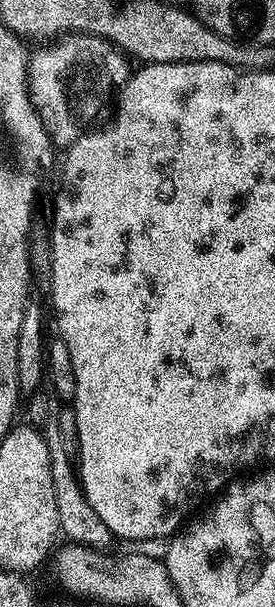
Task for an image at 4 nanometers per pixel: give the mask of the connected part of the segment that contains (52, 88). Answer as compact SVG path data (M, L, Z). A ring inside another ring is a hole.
M95 35L66 37L54 46L56 47L44 52L39 59L37 56L36 66L30 75L34 88L32 98L50 138L59 148L65 149L101 120L98 118L105 113L106 106L108 111L116 92L130 78L132 67L129 67L131 64L127 56L114 44ZM73 75L78 75L78 107L70 107L74 91L66 87L66 82Z

